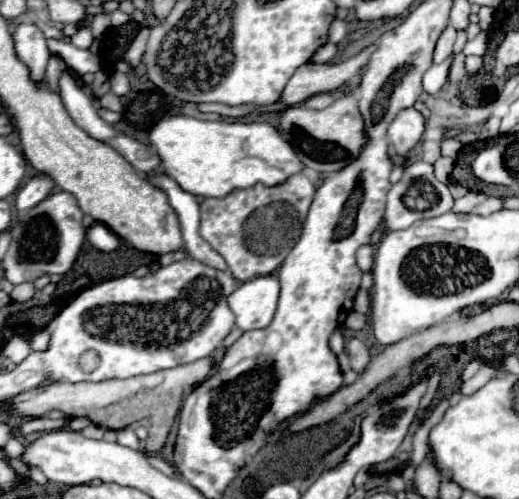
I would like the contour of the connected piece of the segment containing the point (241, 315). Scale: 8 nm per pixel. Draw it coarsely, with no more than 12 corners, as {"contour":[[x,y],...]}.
{"contour":[[279,279],[245,281],[229,307],[243,331],[275,315]]}

